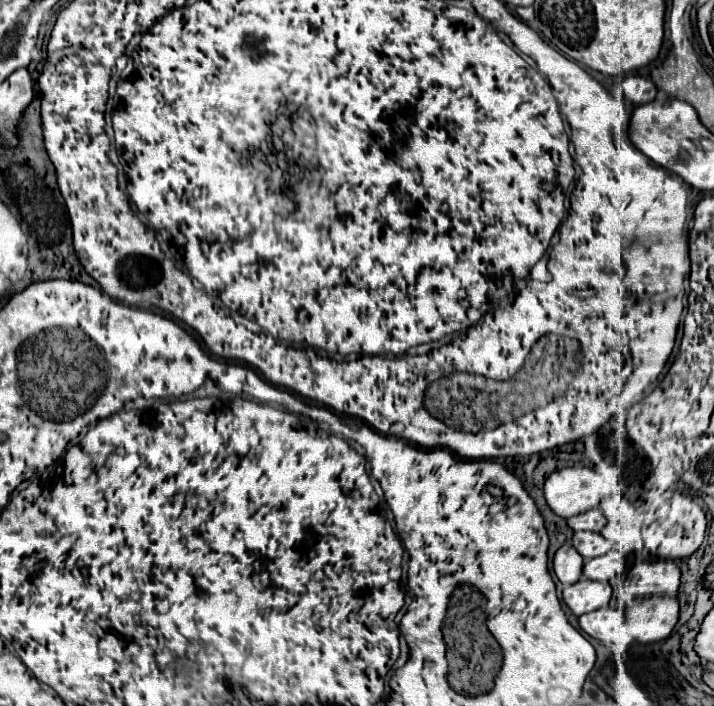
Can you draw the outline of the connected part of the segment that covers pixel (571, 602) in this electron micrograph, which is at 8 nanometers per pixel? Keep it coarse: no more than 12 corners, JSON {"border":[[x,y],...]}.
{"border":[[582,577],[566,585],[564,603],[576,617],[606,607],[608,583]]}

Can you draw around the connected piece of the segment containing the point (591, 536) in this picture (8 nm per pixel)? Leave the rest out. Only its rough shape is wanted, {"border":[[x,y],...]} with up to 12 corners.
{"border":[[574,533],[572,545],[584,559],[612,549],[600,533]]}

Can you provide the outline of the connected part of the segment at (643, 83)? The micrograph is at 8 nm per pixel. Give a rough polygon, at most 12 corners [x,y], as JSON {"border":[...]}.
{"border":[[640,75],[622,81],[624,95],[634,105],[654,101],[658,89]]}

